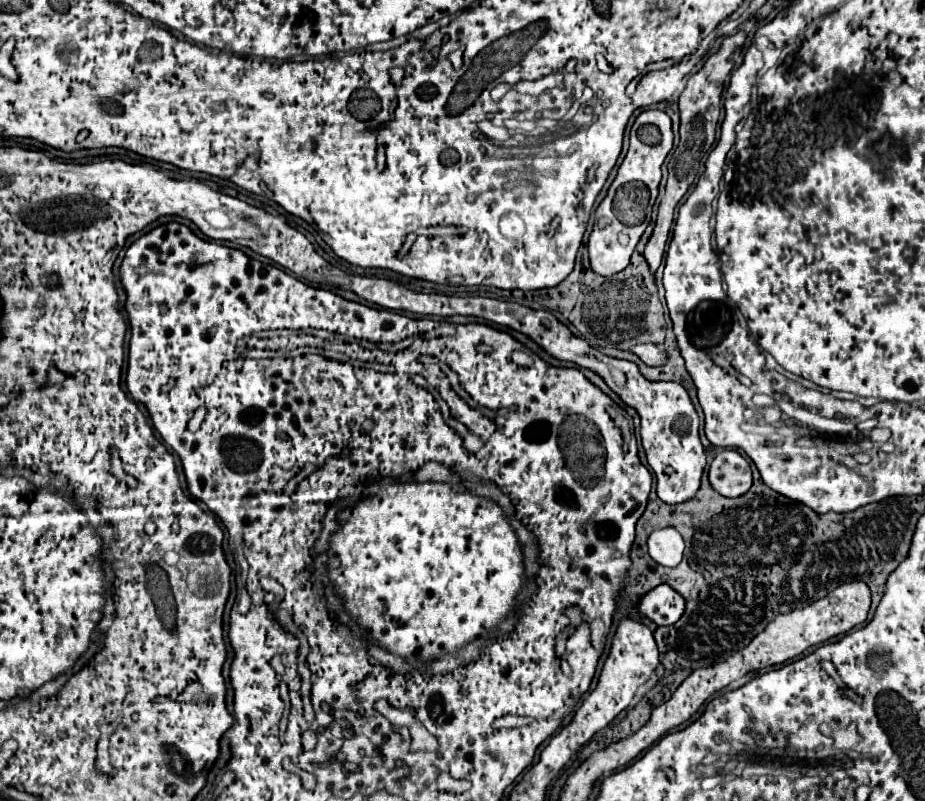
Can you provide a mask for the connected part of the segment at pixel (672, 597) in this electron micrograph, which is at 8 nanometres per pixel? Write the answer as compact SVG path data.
M660 584L640 600L640 610L658 626L670 626L682 618L686 602L676 590Z

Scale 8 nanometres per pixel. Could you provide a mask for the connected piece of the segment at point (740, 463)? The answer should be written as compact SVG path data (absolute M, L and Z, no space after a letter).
M724 450L712 460L708 480L718 494L738 498L750 490L752 470L742 454L736 450Z

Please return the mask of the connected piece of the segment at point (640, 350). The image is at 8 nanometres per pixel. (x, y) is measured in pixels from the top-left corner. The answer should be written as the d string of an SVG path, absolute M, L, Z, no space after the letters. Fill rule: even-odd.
M638 344L638 346L632 346L630 352L648 366L662 366L666 362L666 354L654 344Z

